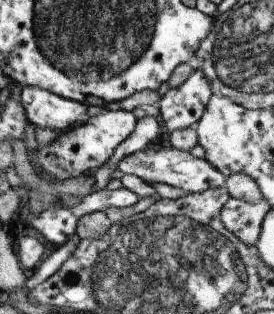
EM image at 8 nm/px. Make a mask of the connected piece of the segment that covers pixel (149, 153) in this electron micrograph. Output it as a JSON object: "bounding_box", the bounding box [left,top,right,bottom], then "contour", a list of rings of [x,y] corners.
{"bounding_box":[116,145,225,194],"contour":[[[156,145],[145,146],[131,155],[126,155],[116,165],[116,169],[124,174],[133,174],[148,184],[165,183],[171,187],[179,187],[189,194],[198,194],[206,189],[220,188],[224,185],[225,179],[222,173],[211,167],[203,158],[195,158],[189,152],[171,146],[169,148]]]}

